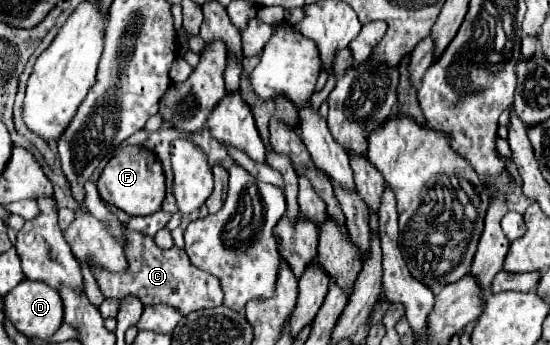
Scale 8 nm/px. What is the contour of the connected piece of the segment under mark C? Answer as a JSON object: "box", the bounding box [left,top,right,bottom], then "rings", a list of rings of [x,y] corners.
{"box":[92,227,222,315],"rings":[[[124,227],[124,255],[128,261],[128,269],[120,271],[120,273],[110,273],[108,269],[92,263],[92,275],[96,277],[96,283],[100,287],[100,293],[108,299],[124,299],[126,295],[134,295],[138,297],[144,305],[156,305],[156,303],[166,303],[170,307],[176,307],[182,315],[188,315],[196,309],[204,309],[204,307],[218,307],[222,303],[222,285],[220,279],[214,277],[208,271],[196,269],[186,251],[178,249],[178,247],[170,247],[170,249],[160,249],[154,243],[154,237],[138,233]]]}

